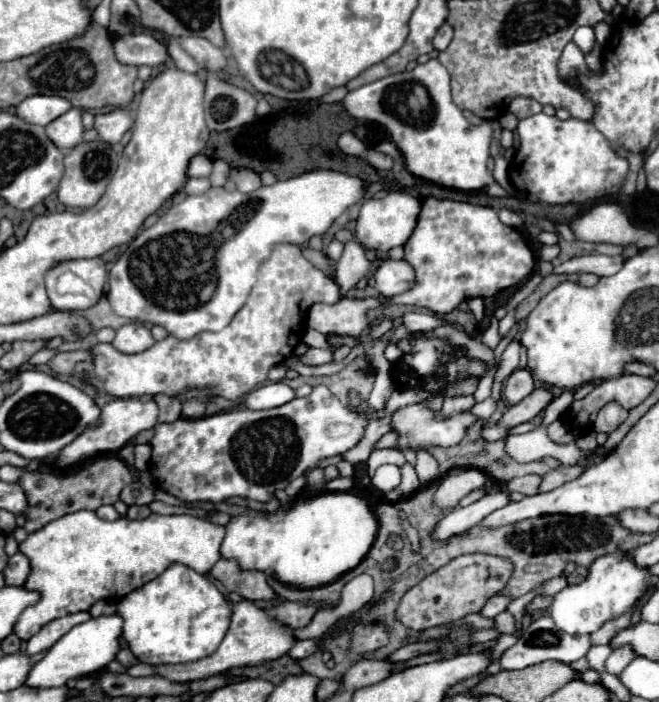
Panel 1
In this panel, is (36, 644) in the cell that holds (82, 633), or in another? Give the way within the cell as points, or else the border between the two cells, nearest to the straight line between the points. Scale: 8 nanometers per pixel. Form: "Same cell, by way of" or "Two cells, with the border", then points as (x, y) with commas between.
Two cells, with the border (46, 651), (49, 651), (73, 626), (87, 622), (92, 617)

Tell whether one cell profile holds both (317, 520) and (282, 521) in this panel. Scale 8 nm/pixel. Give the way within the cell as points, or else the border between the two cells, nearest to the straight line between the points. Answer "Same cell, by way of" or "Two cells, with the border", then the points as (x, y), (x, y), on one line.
Same cell, by way of (299, 528)

